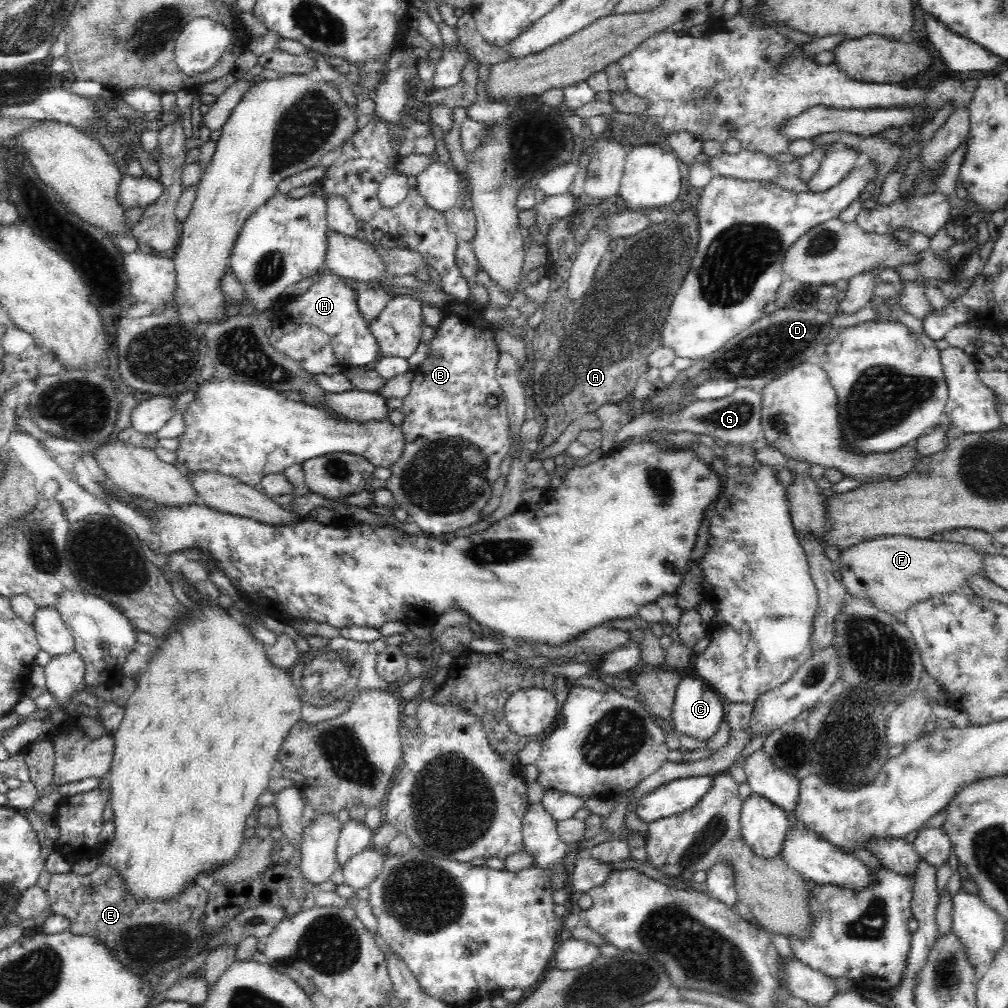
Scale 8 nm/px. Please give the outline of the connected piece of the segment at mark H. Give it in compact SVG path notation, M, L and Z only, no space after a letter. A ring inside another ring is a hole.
M320 269L314 276L314 286L304 294L294 296L286 306L286 314L292 322L312 325L328 334L339 366L371 367L379 358L378 343L359 312L356 291L350 290L344 278L334 276L330 270Z

